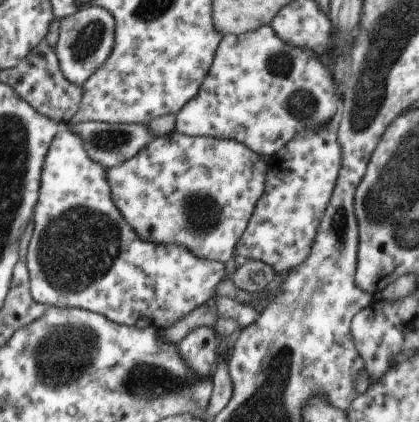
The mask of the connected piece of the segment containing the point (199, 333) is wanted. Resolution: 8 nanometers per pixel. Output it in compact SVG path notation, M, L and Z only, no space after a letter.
M197 327L190 330L178 344L183 360L194 370L198 377L209 376L211 364L217 362L217 347L220 340L211 327Z

